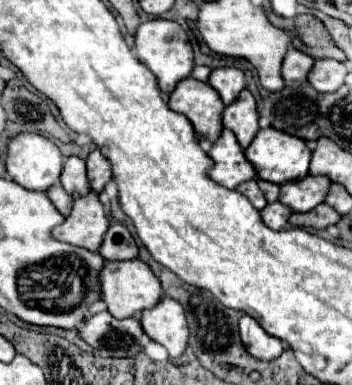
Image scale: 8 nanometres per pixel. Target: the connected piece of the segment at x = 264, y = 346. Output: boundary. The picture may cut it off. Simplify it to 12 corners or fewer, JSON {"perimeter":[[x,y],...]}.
{"perimeter":[[243,315],[239,333],[245,349],[263,361],[283,353],[281,339]]}

